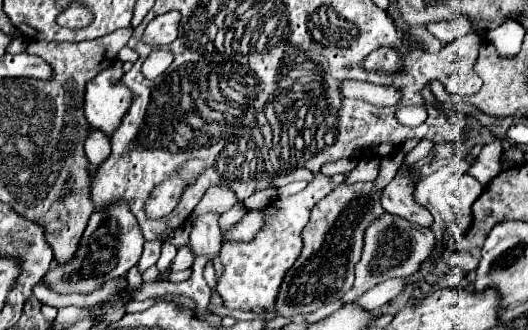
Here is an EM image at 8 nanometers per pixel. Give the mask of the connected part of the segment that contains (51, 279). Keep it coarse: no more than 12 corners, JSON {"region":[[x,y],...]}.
{"region":[[125,203],[91,215],[51,291],[87,295],[139,261],[145,239]]}

